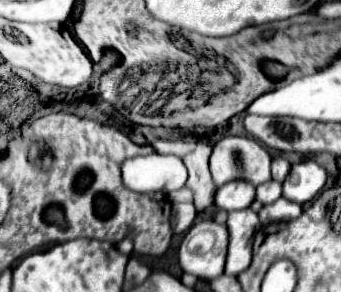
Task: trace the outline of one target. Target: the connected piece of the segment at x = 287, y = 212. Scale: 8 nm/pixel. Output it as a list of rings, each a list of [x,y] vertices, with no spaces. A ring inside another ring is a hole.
[[[277,199],[275,203],[269,203],[265,205],[258,213],[259,219],[263,225],[269,225],[269,223],[275,223],[275,221],[291,221],[291,219],[297,219],[301,215],[301,207],[295,205],[293,201],[287,201],[287,199]]]

